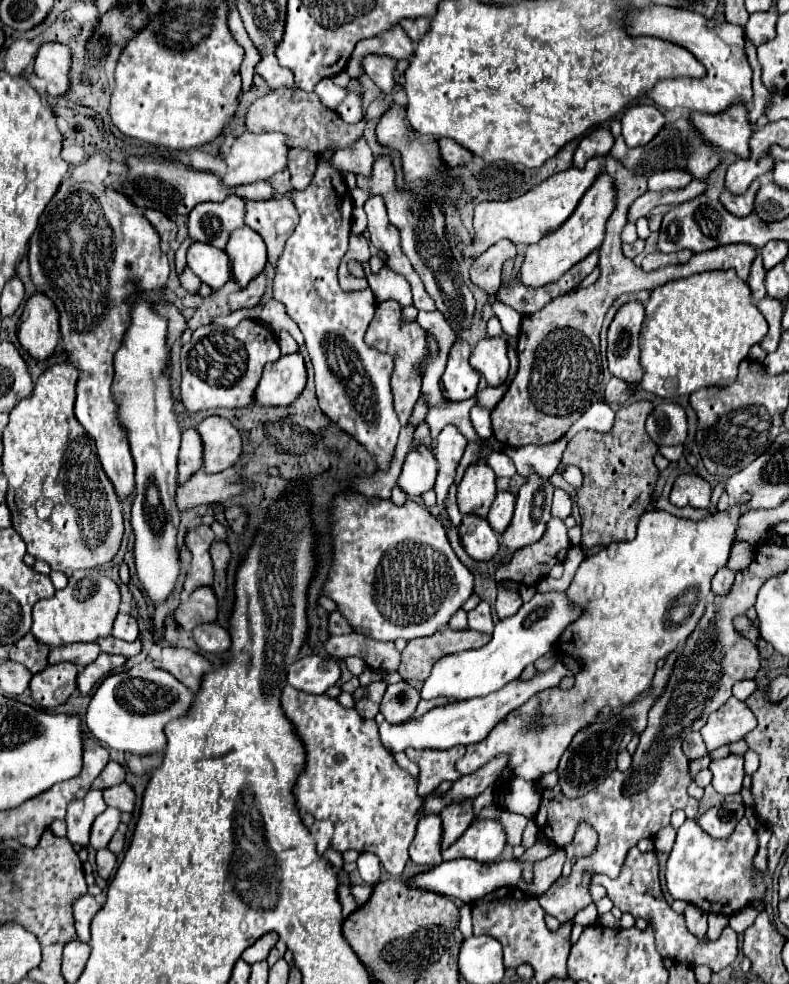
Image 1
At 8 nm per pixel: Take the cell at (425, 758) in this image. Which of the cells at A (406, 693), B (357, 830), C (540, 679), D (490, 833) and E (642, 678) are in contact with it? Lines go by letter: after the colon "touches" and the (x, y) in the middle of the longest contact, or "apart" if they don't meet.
A: apart
B: touches (417, 787)
C: touches (433, 748)
D: apart
E: touches (458, 760)

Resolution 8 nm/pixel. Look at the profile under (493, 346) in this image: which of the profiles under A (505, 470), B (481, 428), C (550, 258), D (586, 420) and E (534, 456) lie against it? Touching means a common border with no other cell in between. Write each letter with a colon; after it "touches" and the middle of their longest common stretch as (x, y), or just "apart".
A: apart
B: apart
C: apart
D: apart
E: apart

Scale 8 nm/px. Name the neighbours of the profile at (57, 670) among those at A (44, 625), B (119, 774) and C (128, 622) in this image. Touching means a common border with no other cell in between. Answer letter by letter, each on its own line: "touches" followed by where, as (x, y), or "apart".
A: apart
B: apart
C: apart

